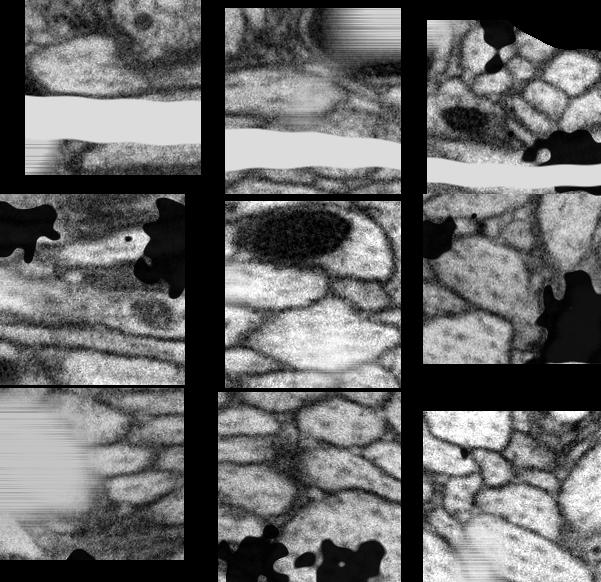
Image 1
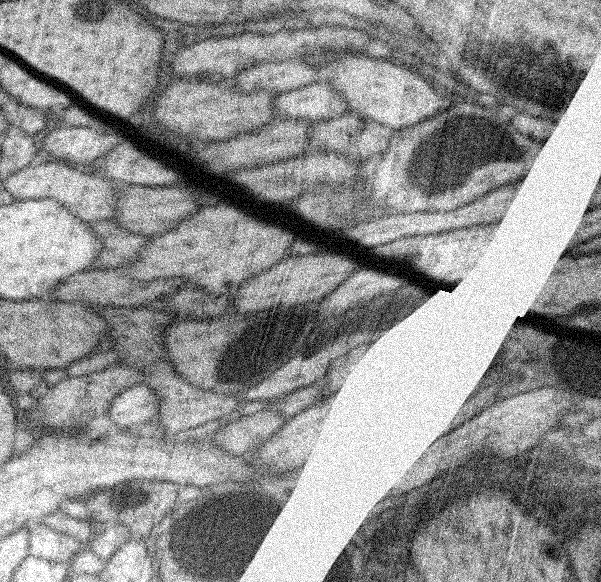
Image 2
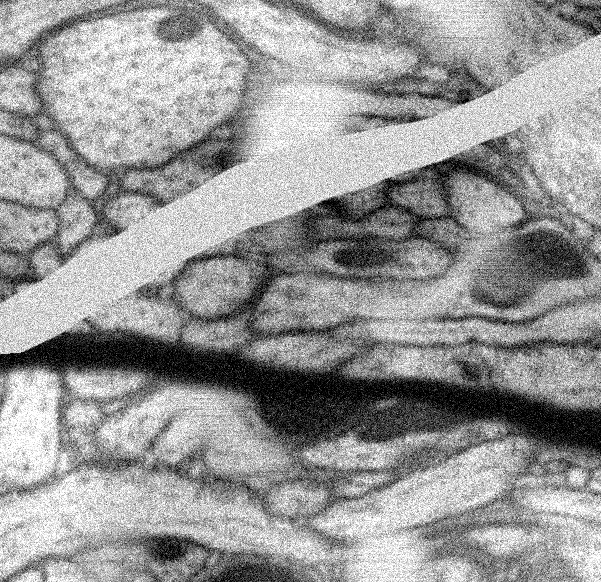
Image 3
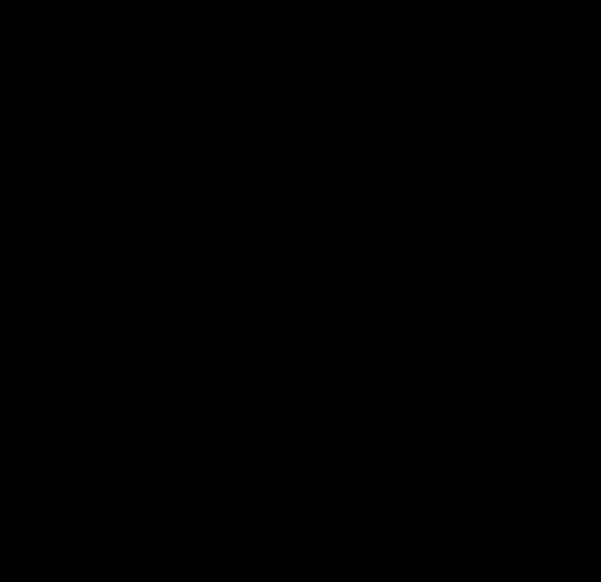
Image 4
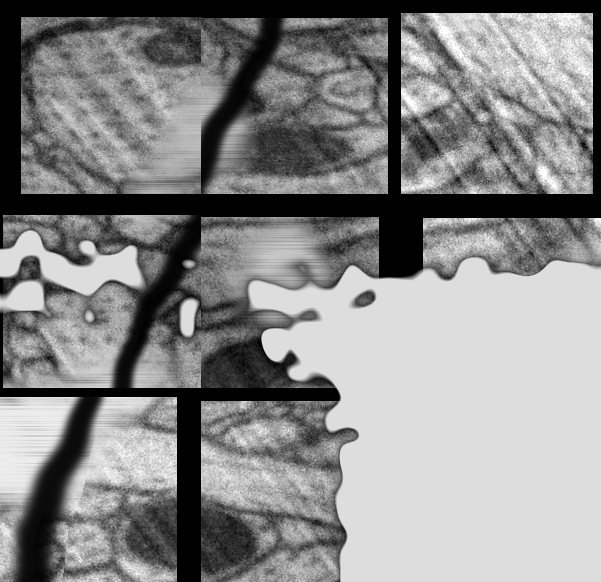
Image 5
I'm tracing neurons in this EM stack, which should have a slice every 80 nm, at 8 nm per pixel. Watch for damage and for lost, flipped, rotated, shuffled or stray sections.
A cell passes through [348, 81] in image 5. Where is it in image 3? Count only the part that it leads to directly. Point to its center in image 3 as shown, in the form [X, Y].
[424, 199]

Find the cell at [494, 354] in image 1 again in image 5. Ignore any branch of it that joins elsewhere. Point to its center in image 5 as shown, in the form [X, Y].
[92, 329]

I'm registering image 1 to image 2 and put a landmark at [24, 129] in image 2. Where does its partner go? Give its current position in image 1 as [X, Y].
[440, 511]

